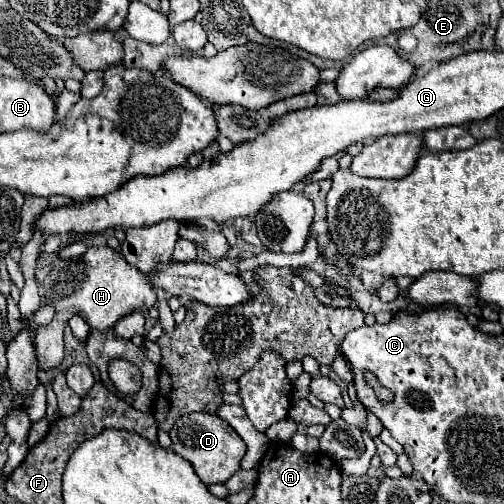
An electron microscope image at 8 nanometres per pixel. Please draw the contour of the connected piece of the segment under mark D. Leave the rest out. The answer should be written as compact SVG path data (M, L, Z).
M213 413L181 415L177 423L171 427L169 435L173 441L171 449L193 465L193 469L197 471L199 479L205 485L225 483L239 469L239 463L247 451L247 445L241 437L237 437L237 431L227 421L221 421L221 417Z

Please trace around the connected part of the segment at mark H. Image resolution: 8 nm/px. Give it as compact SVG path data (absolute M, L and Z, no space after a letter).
M91 245L83 255L63 259L51 269L49 277L45 279L45 301L55 307L55 317L51 319L49 325L39 327L35 343L41 367L51 369L57 367L63 359L61 329L67 327L73 315L83 317L83 321L93 331L107 331L121 317L133 311L147 313L155 305L157 293L149 285L149 281L145 281L145 275L137 267L129 265L119 251L107 245Z

